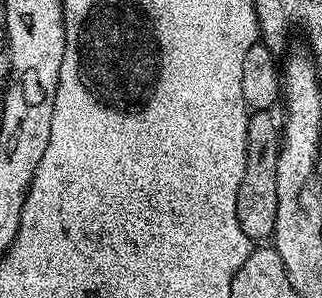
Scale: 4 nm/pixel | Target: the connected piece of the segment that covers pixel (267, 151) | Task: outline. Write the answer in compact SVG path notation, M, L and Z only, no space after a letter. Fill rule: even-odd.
M255 111L248 121L248 157L244 169L244 181L240 185L240 193L236 193L236 221L240 221L240 229L251 241L266 241L273 236L276 225L276 165L278 164L278 149L280 146L280 123L274 120L275 112Z

